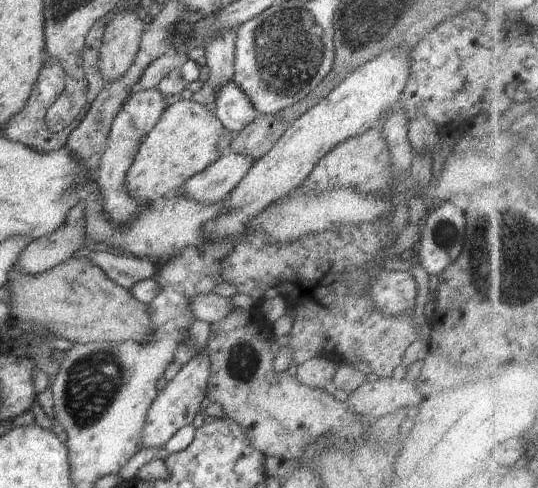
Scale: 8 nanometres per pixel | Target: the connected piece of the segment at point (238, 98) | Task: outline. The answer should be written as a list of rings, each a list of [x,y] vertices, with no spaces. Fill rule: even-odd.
[[[233,80],[218,87],[213,113],[224,128],[235,135],[260,115],[248,100],[246,93]]]

